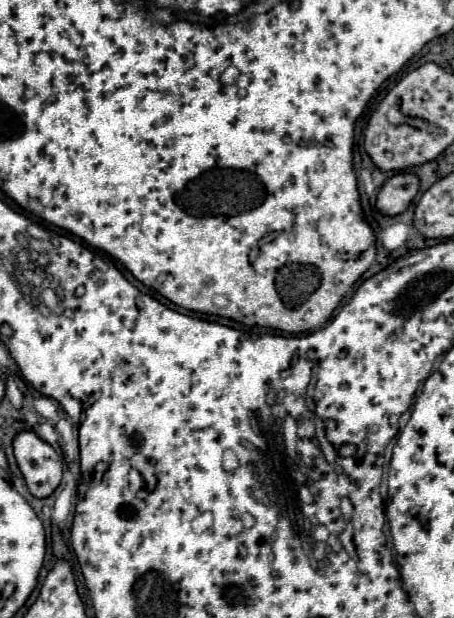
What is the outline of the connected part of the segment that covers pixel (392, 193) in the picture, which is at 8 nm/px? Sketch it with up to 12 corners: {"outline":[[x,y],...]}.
{"outline":[[394,174],[378,194],[386,216],[404,212],[418,194],[420,178]]}

